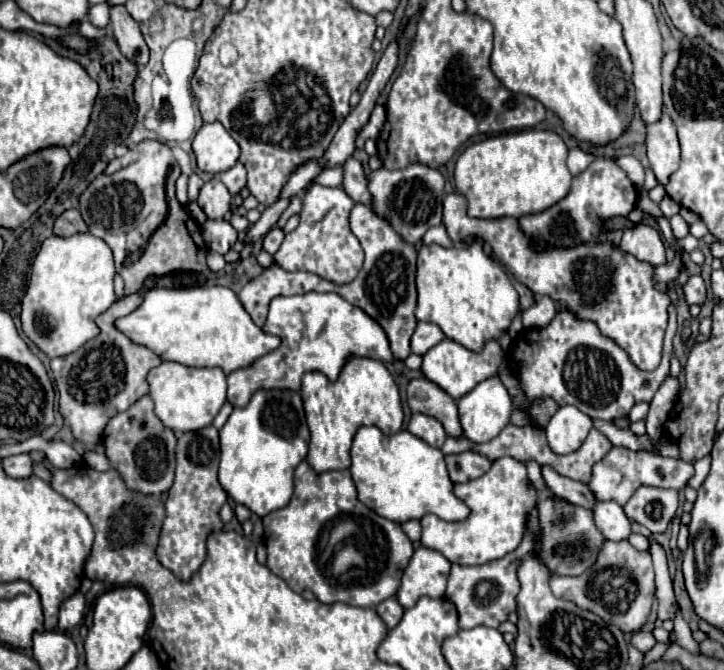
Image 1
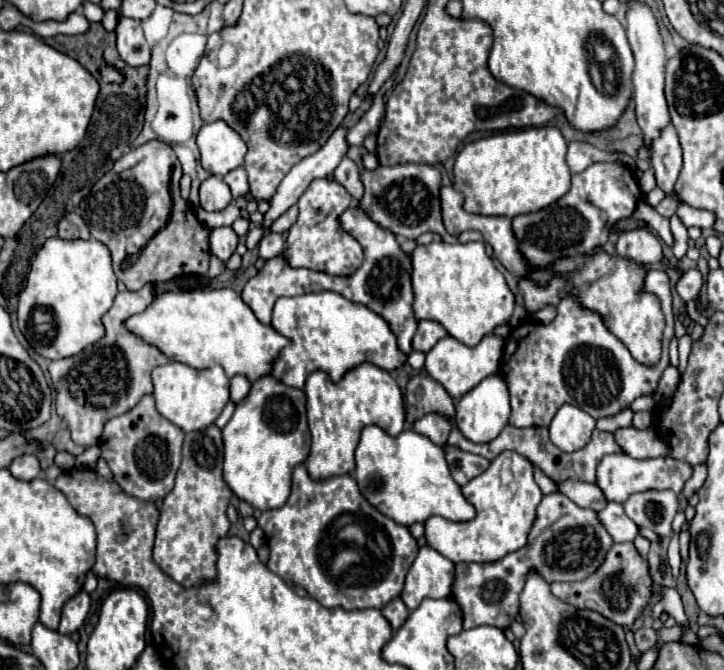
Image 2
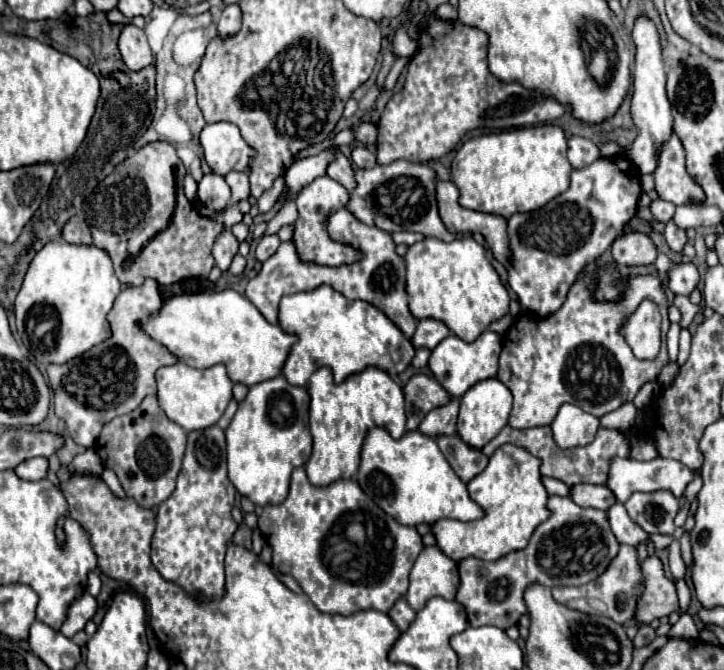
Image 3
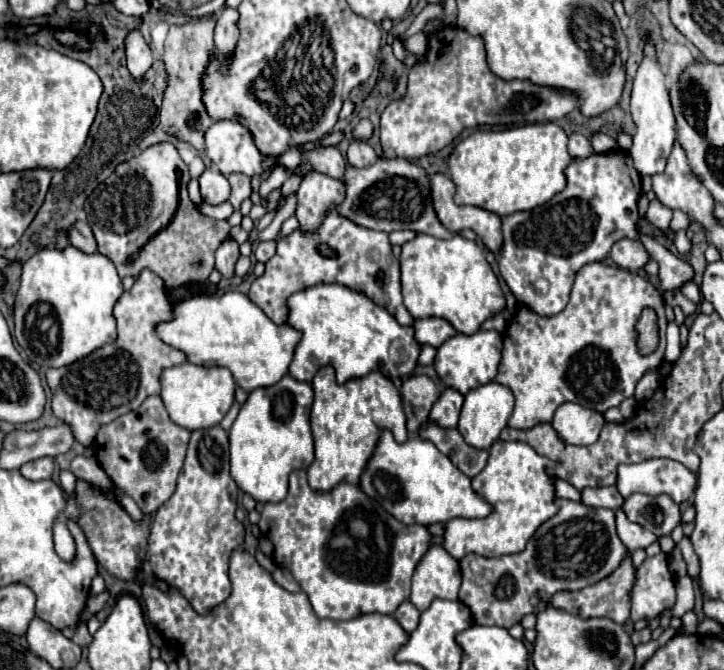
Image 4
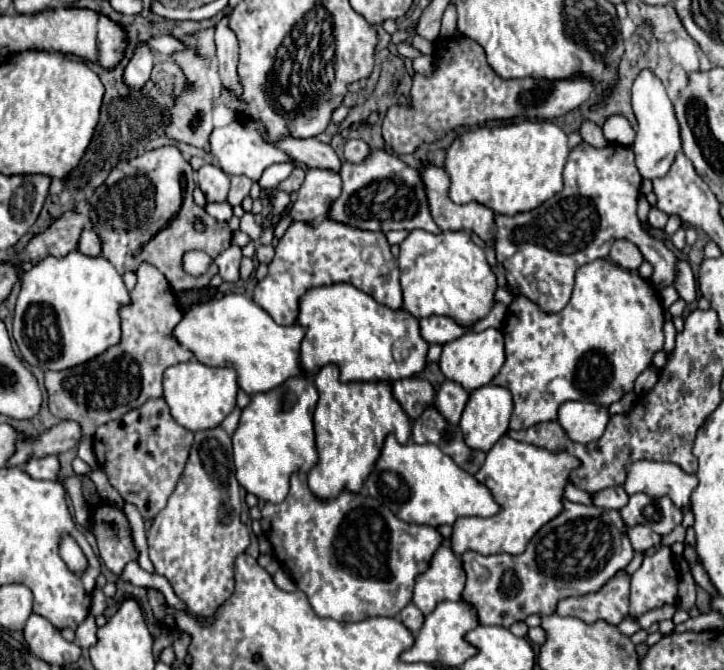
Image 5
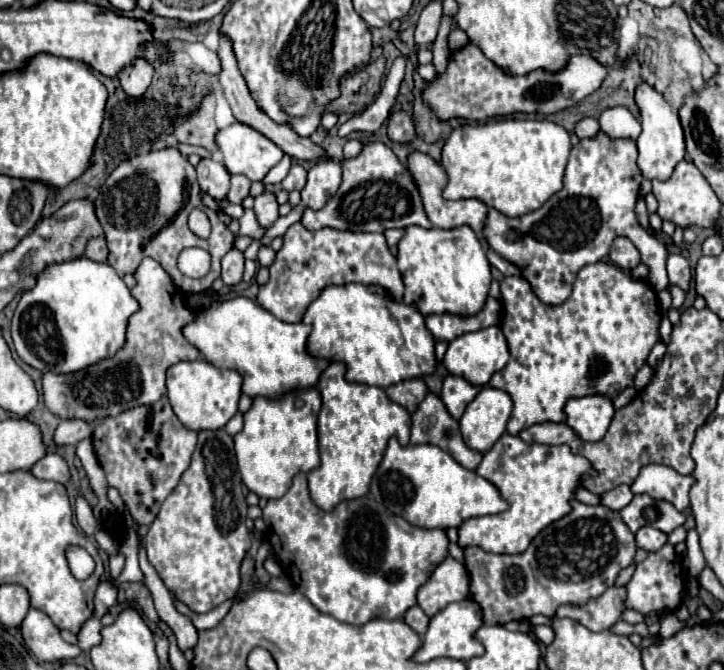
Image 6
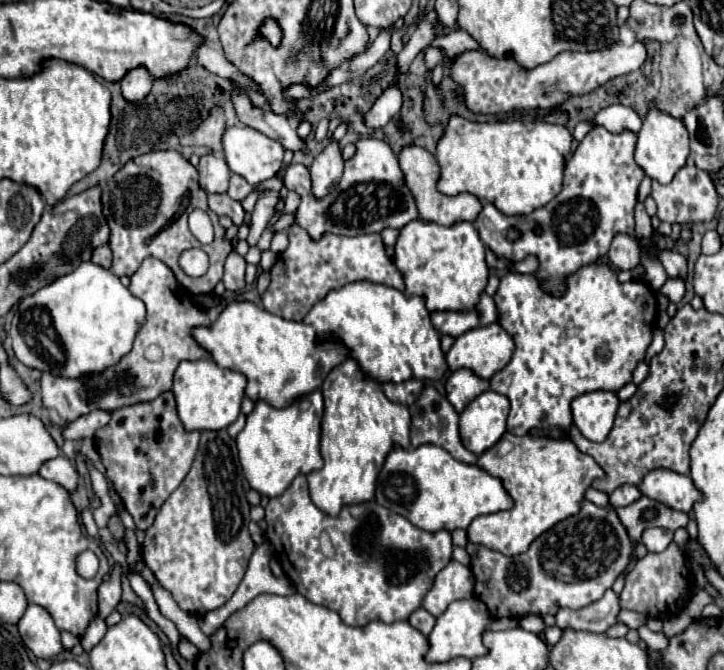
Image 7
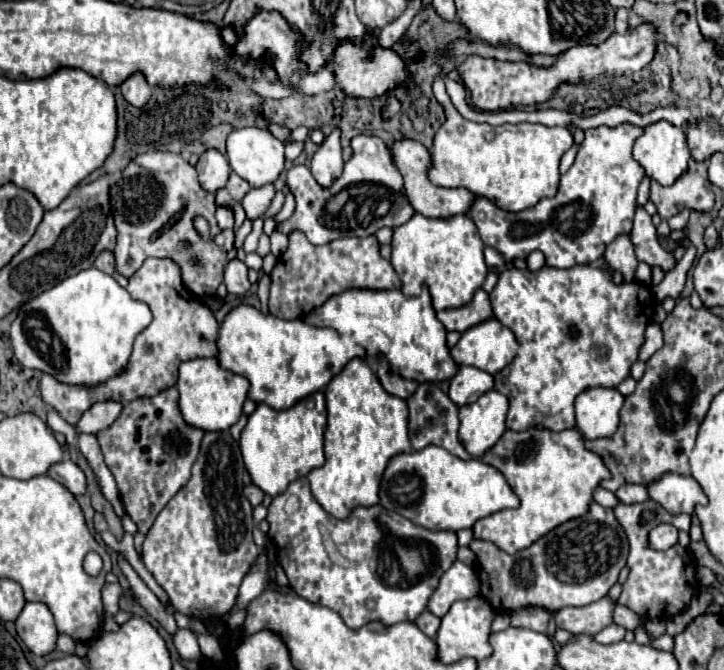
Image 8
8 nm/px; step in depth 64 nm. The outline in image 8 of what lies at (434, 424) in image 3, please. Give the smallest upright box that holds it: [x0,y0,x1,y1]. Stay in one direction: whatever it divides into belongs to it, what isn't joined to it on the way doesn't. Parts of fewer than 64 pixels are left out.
[450,366,494,406]

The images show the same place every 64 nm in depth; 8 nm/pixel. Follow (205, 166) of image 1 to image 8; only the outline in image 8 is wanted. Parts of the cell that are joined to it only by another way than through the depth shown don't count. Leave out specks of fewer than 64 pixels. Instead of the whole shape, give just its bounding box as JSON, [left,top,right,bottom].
[226,128,284,188]

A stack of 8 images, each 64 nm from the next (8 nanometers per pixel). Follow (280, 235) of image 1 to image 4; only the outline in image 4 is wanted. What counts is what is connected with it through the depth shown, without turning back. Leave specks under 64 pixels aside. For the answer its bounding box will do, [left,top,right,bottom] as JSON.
[254,240,276,262]

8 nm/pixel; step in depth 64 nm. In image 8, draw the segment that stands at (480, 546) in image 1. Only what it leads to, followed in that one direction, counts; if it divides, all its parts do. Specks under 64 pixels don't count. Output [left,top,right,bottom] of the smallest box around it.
[472,426,612,554]

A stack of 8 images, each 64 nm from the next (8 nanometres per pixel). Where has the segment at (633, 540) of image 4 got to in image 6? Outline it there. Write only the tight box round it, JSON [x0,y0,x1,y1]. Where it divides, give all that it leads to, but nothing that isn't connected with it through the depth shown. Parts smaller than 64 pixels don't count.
[636,526,668,552]

